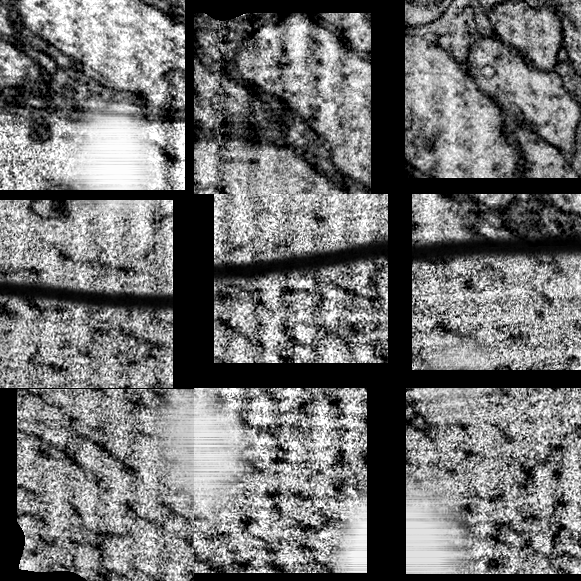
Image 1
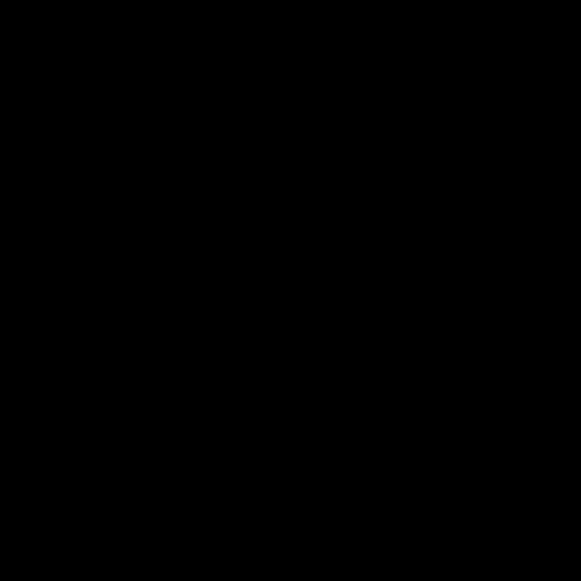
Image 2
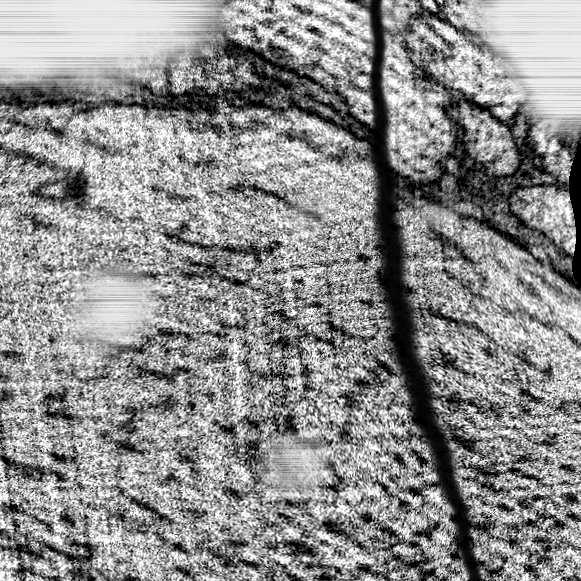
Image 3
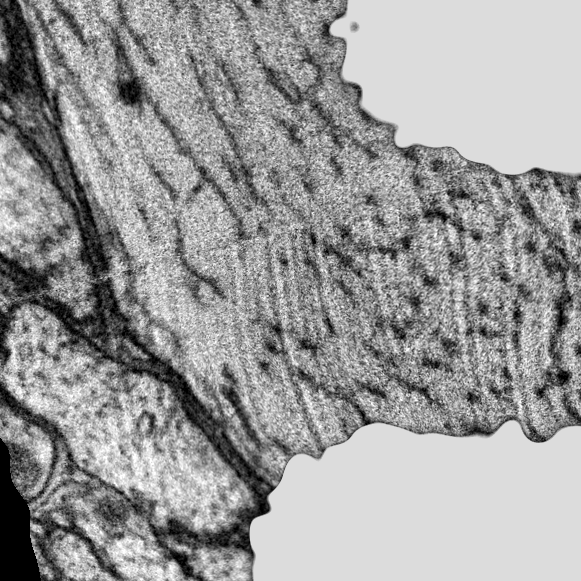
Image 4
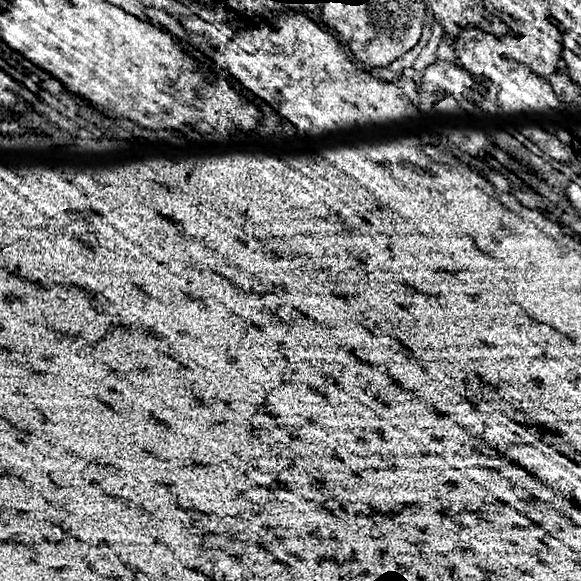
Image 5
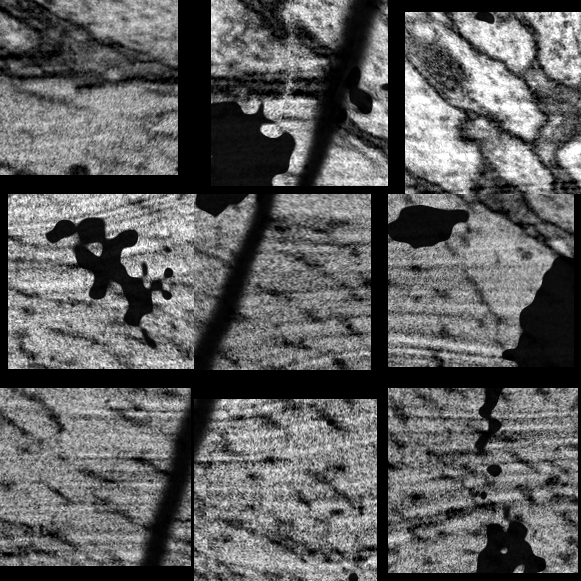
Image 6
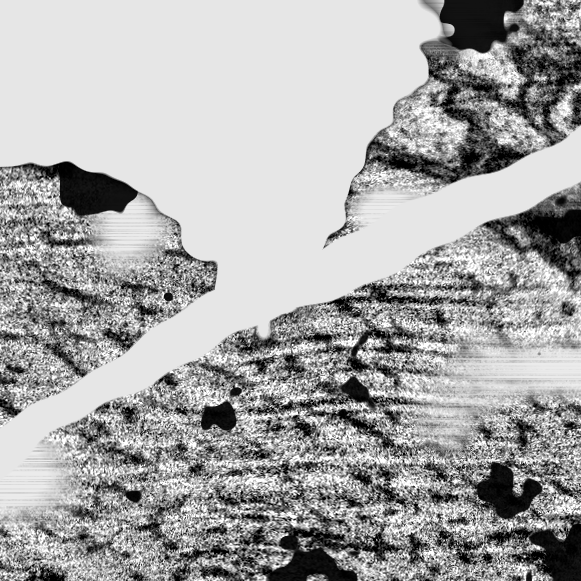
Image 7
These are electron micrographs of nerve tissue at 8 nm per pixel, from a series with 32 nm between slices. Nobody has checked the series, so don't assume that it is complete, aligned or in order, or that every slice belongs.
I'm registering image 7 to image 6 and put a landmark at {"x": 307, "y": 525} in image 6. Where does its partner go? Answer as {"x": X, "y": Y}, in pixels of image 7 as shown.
{"x": 360, "y": 524}

